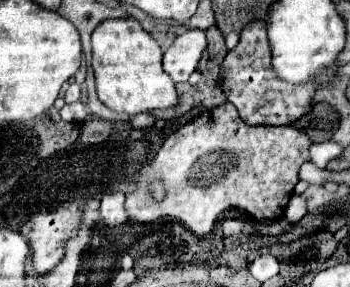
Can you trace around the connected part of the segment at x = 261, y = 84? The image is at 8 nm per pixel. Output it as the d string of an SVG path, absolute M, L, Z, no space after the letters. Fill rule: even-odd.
M267 18L251 20L241 30L239 44L229 50L225 60L221 62L219 86L225 92L227 100L235 104L243 122L251 126L283 126L299 120L309 114L313 108L313 96L319 88L317 82L307 84L289 84L283 78L277 78L271 66L271 46L267 36Z

